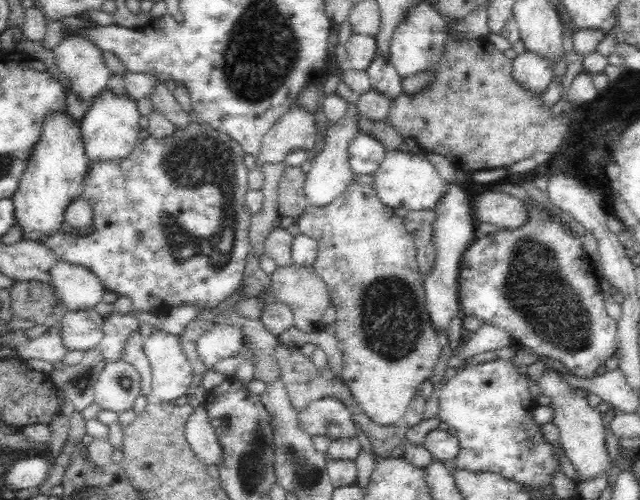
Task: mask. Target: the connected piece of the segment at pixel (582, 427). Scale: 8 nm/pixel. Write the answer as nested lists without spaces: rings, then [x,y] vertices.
[[[557,370],[547,371],[539,381],[542,394],[551,396],[554,418],[552,420],[560,430],[560,444],[571,464],[576,469],[579,481],[593,480],[597,476],[608,474],[613,462],[607,451],[605,434],[607,427],[604,425],[603,416],[588,403],[588,400],[577,393],[575,388],[565,384],[558,375]]]

